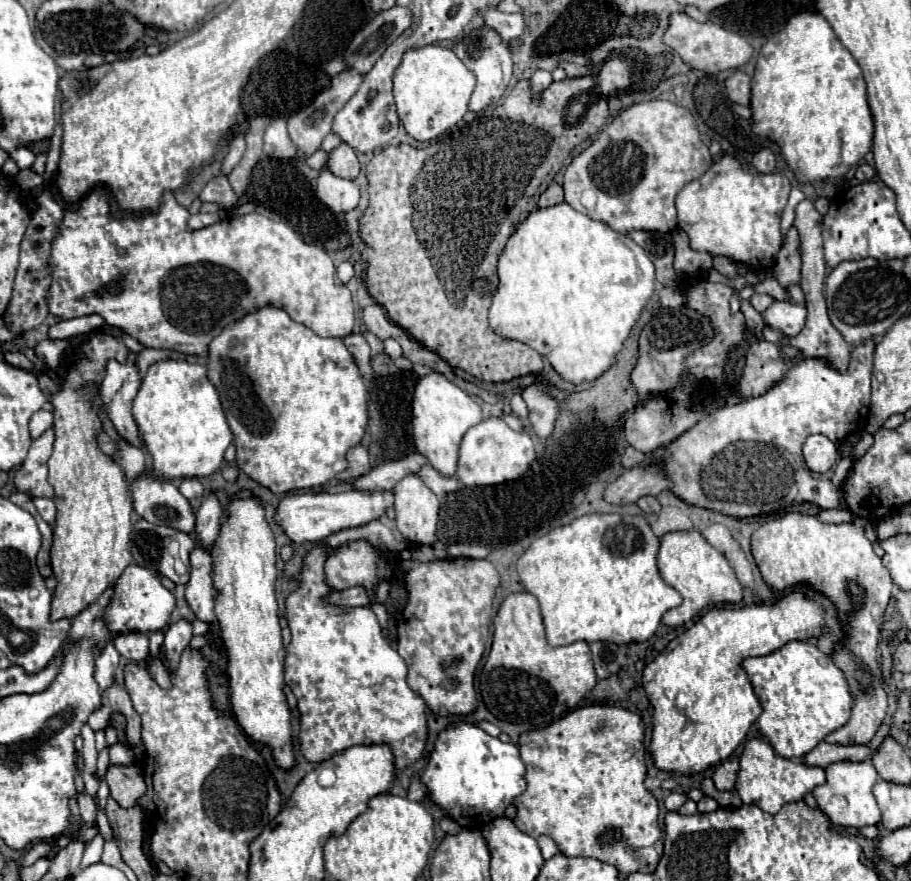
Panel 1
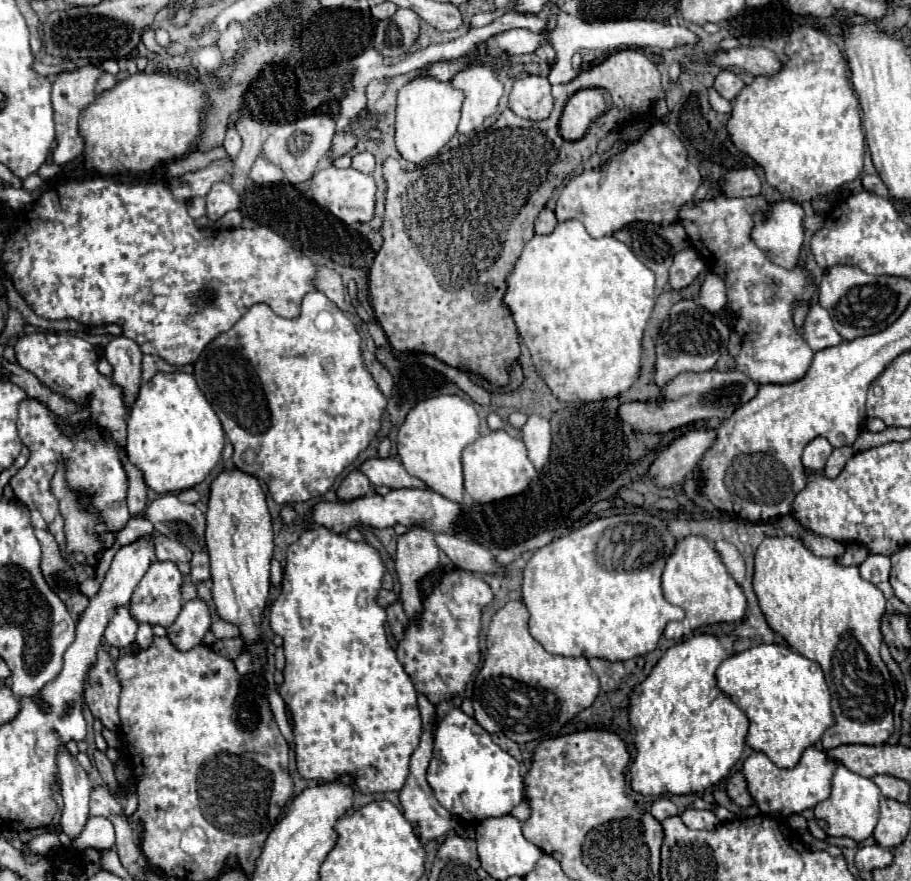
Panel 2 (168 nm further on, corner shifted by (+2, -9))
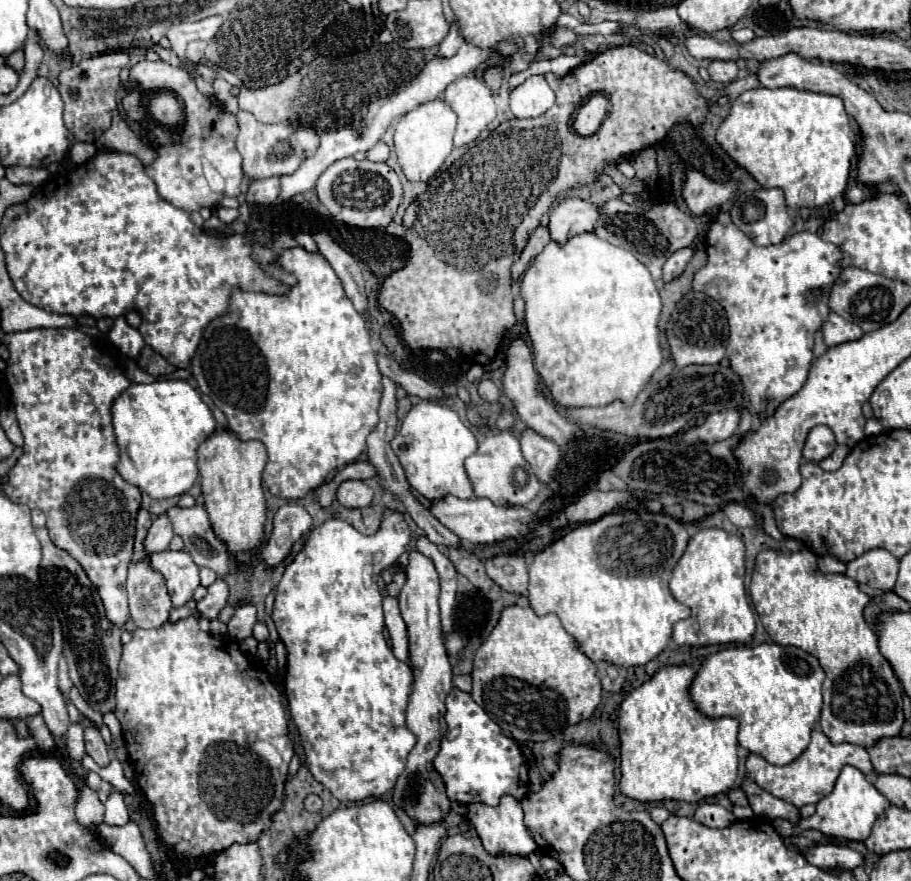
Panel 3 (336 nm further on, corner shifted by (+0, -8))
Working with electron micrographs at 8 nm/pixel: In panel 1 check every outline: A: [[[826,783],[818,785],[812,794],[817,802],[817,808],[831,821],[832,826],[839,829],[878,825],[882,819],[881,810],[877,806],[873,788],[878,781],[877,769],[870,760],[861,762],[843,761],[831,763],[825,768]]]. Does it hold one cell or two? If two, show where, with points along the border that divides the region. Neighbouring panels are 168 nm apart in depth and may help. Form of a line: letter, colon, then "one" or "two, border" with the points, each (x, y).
A: one

